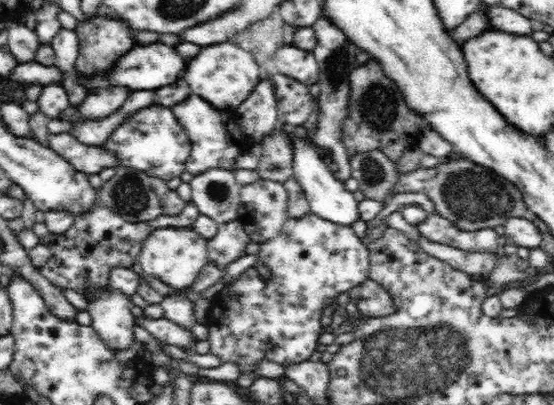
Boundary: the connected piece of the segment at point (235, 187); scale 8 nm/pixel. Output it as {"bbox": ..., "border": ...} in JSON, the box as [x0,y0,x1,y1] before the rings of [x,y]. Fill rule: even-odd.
{"bbox":[189,168,241,224],"border":[[[206,168],[194,174],[189,184],[191,201],[202,215],[212,217],[218,224],[238,218],[241,184],[236,182],[231,169]]]}

